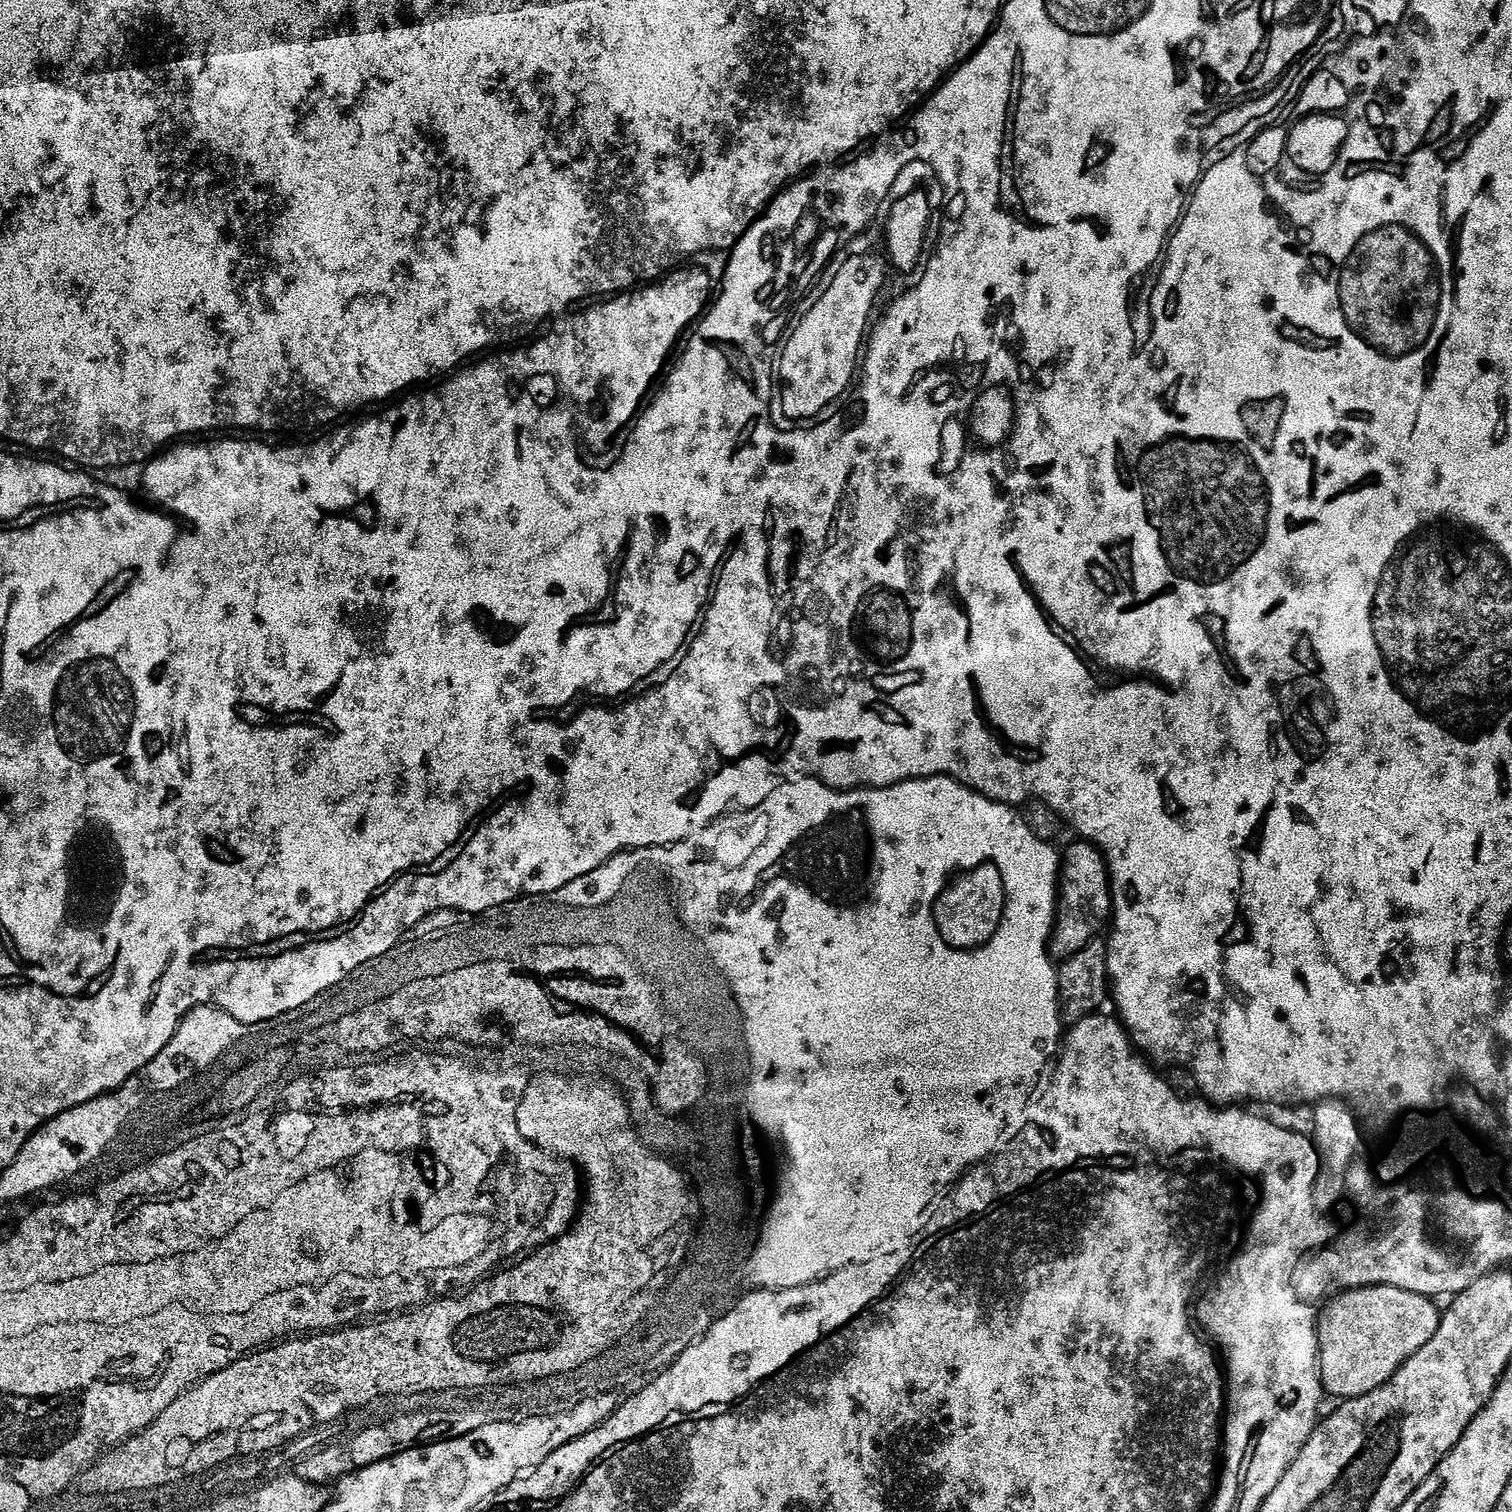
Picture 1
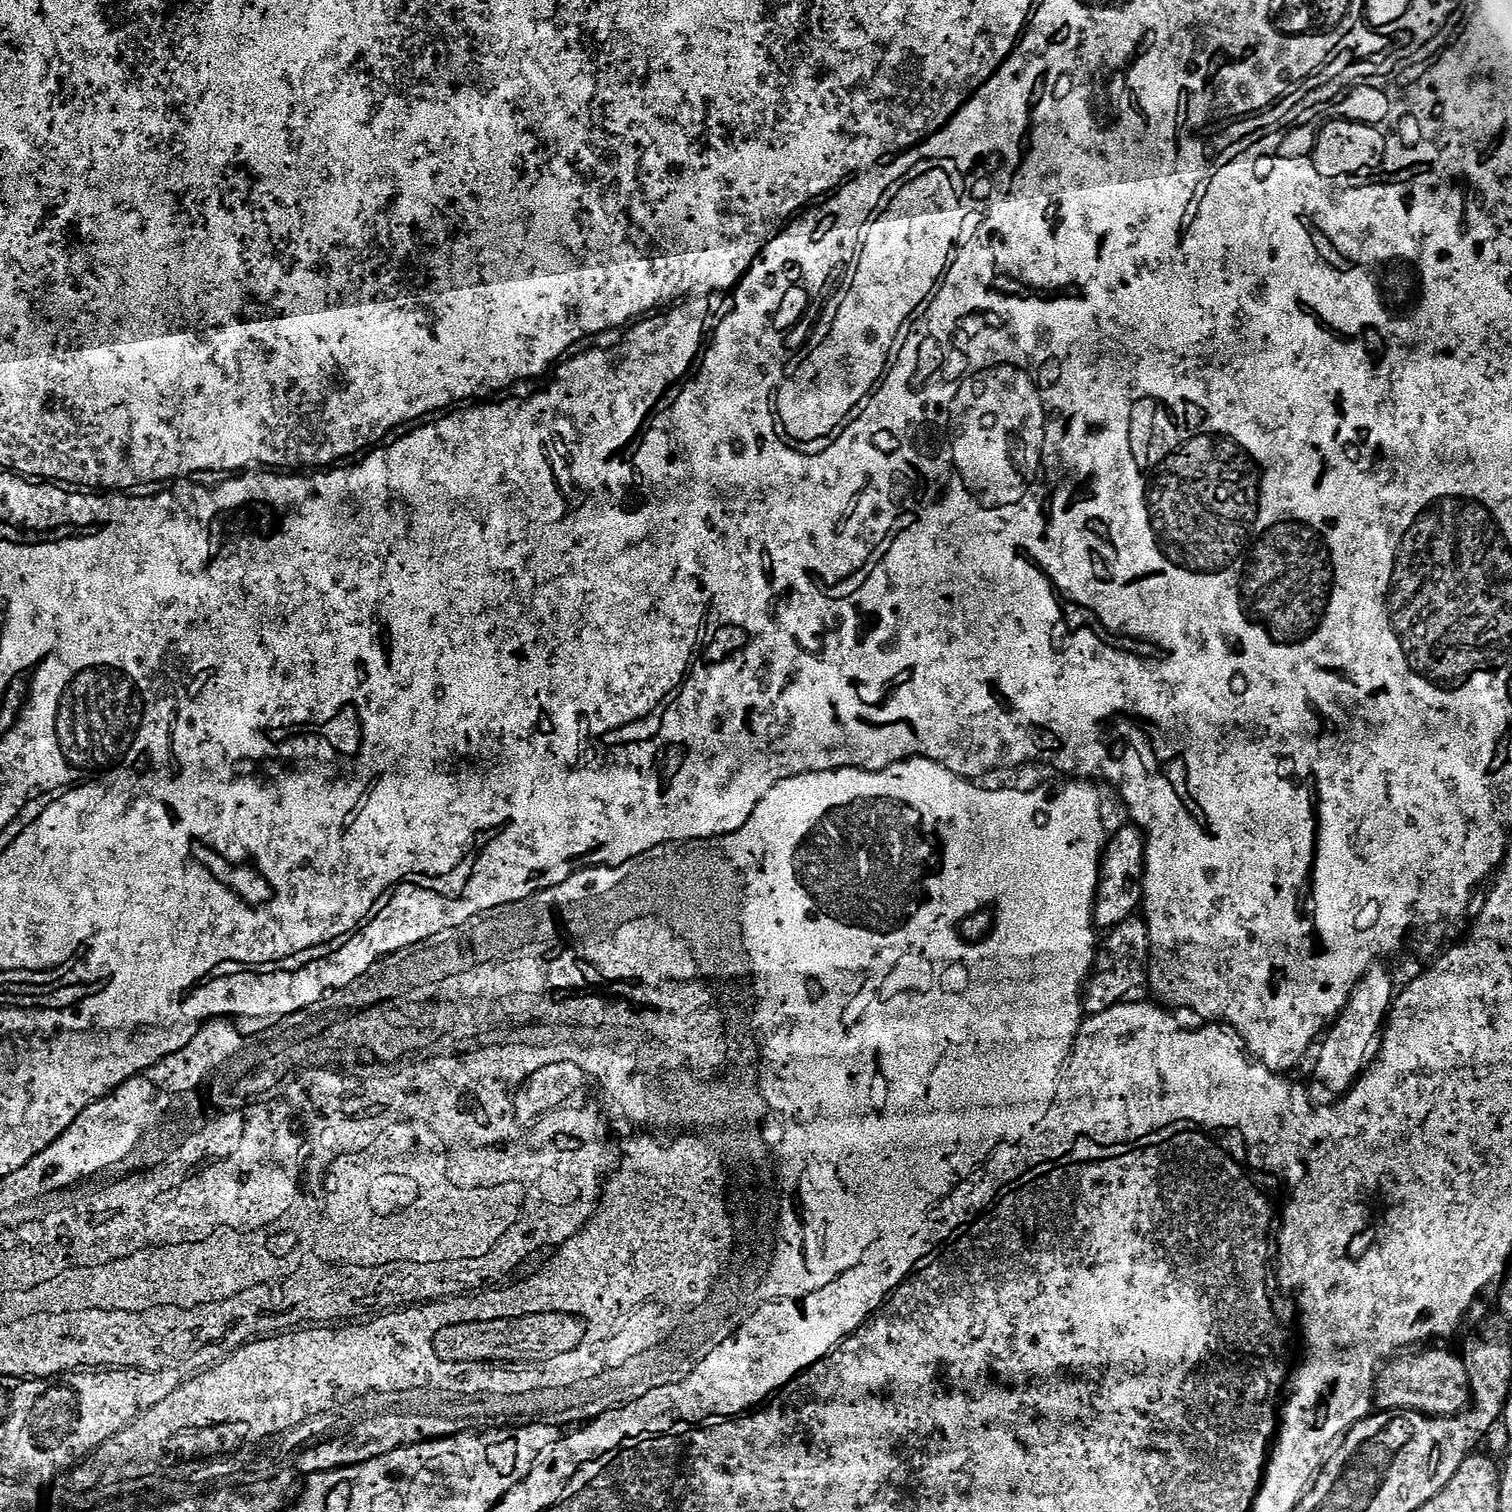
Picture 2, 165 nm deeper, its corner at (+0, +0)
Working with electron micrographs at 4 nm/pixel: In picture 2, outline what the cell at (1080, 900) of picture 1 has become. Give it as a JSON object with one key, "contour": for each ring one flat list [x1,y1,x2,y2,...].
{"contour":[[1127,826,1116,837,1107,841,1100,861,1100,884,1096,888,1094,923,1097,929,1111,930,1141,911,1144,903,1144,834,1135,826]]}

